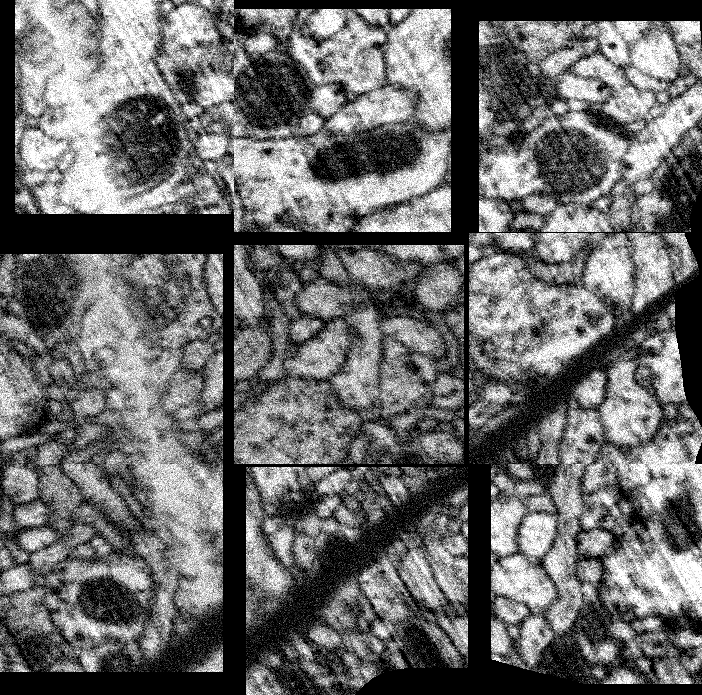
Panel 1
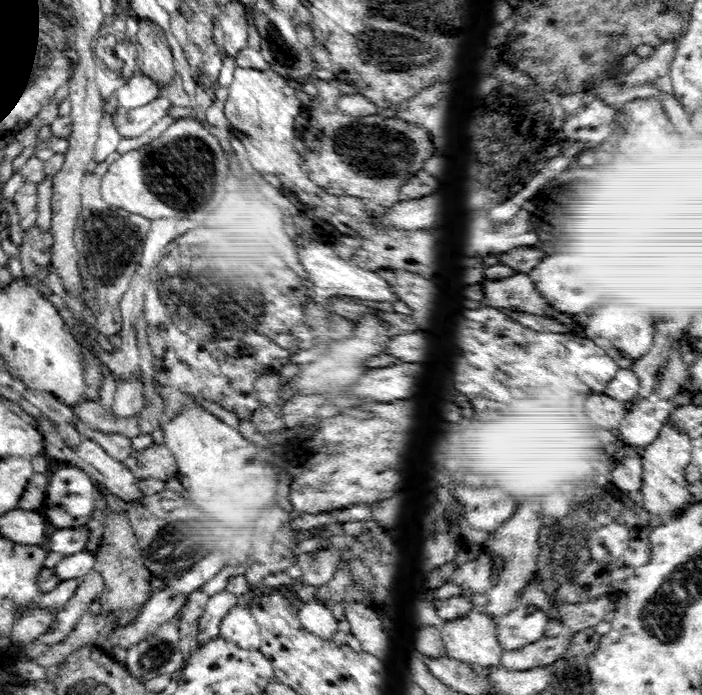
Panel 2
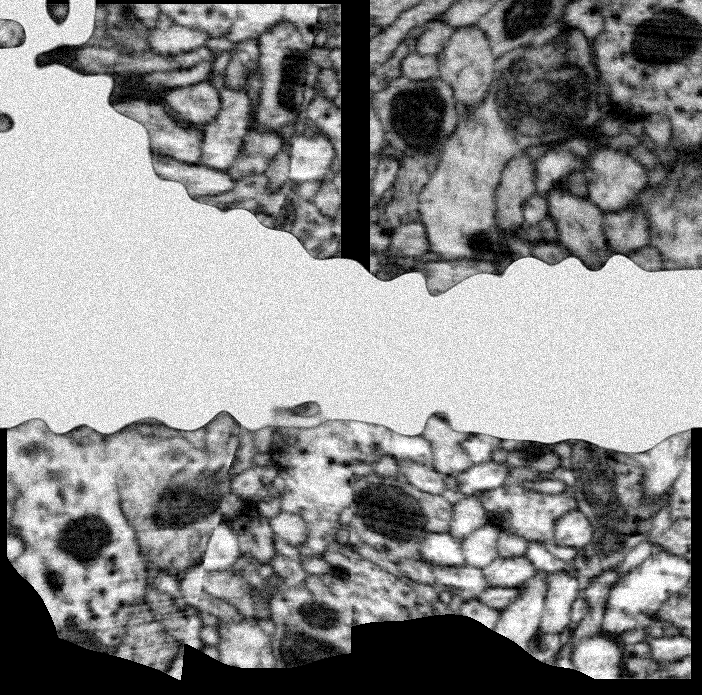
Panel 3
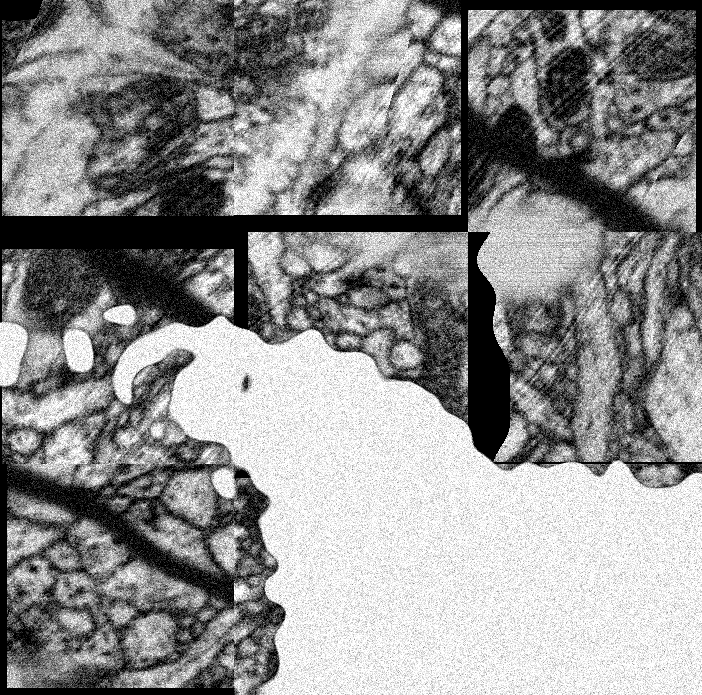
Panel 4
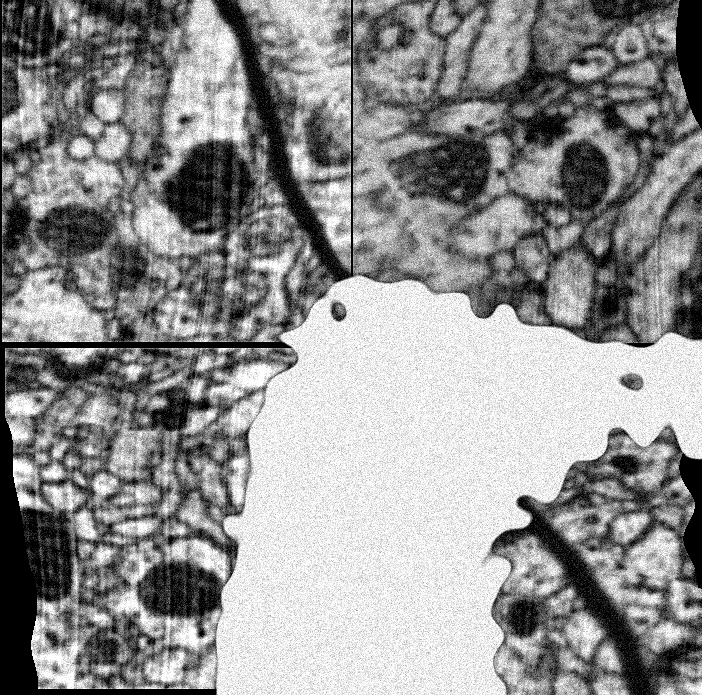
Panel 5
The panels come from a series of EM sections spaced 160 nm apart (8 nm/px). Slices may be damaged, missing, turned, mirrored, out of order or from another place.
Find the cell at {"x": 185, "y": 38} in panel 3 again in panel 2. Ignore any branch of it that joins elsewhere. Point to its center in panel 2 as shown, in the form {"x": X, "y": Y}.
{"x": 140, "y": 90}

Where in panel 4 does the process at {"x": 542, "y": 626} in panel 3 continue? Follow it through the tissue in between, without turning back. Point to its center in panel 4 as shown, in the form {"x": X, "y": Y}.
{"x": 376, "y": 347}

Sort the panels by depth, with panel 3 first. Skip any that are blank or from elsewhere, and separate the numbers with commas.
3, 4, 2, 1, 5

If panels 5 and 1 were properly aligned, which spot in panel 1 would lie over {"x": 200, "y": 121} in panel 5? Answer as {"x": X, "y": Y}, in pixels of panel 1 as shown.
{"x": 126, "y": 87}

